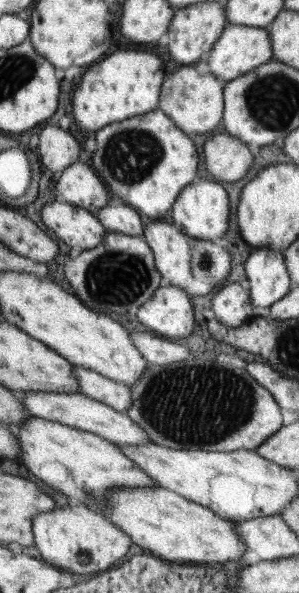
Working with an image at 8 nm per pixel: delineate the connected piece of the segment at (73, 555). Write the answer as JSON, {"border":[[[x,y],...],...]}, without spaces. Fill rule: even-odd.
{"border":[[[82,504],[58,507],[38,514],[34,518],[33,536],[35,547],[46,563],[70,573],[85,575],[99,574],[100,570],[108,571],[112,564],[116,564],[116,560],[128,554],[133,541],[129,533],[118,528],[104,514]]]}

